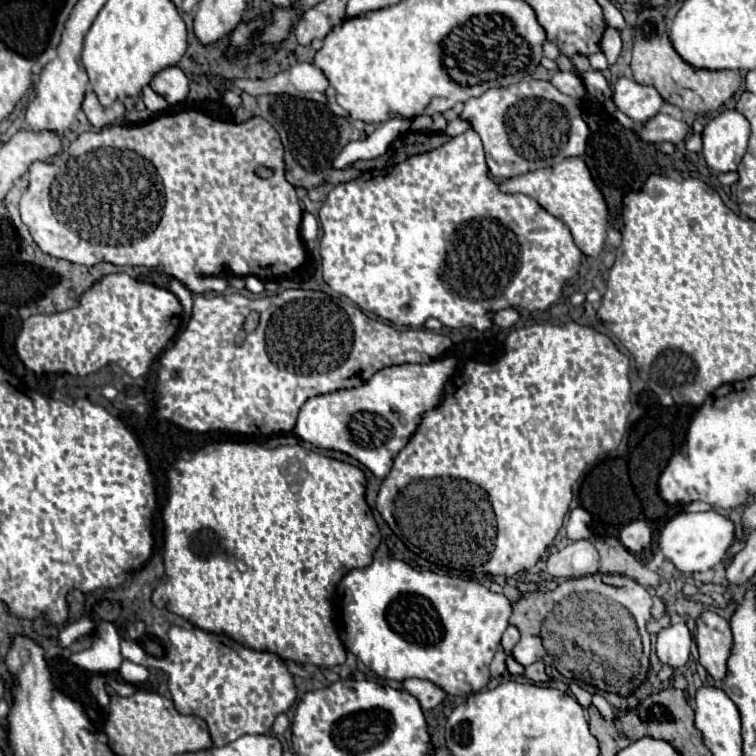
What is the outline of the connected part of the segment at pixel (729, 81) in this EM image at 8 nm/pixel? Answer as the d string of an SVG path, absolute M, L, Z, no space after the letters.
M644 7L638 13L636 25L634 25L634 49L632 49L632 73L638 83L652 85L660 91L660 95L680 107L682 111L694 111L694 113L710 113L716 111L720 105L724 105L738 89L740 85L740 73L730 71L730 69L718 69L718 71L708 71L708 69L696 69L688 65L672 47L672 41L660 25L666 25L664 15L656 7Z

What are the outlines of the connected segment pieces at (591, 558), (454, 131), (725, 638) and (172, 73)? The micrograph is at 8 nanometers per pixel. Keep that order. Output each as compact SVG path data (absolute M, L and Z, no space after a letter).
M574 541L558 553L550 555L546 561L546 571L552 577L568 579L568 577L584 577L594 575L598 571L598 555L590 541Z
M456 117L456 119L452 119L452 121L448 123L446 133L448 133L450 137L454 137L454 135L460 135L460 133L464 133L464 131L468 131L468 129L470 129L470 121L466 121L466 119L462 119L462 117Z
M704 611L696 617L696 645L700 663L714 679L724 679L728 671L728 655L732 649L730 625L714 611Z
M166 67L152 77L150 87L158 95L162 95L170 105L176 105L188 97L190 79L182 73L180 67Z

